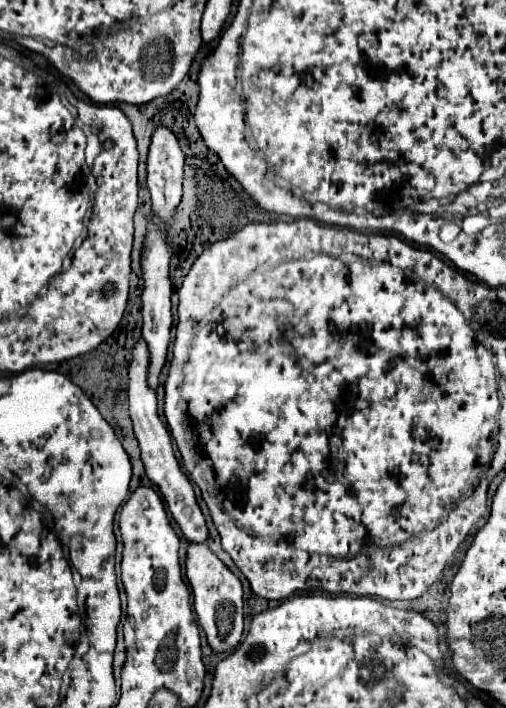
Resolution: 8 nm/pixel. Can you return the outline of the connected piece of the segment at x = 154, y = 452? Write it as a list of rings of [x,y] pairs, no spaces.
[[[140,339],[134,347],[134,359],[130,363],[130,387],[128,387],[128,395],[130,395],[130,417],[134,421],[134,433],[136,439],[140,443],[140,451],[142,451],[142,463],[146,467],[146,475],[148,479],[160,489],[160,493],[166,499],[166,505],[174,517],[174,521],[178,523],[180,531],[184,533],[184,537],[190,543],[208,543],[208,529],[206,529],[206,519],[196,503],[196,493],[194,487],[190,483],[190,479],[186,477],[186,473],[180,469],[178,459],[174,457],[172,451],[172,443],[170,443],[170,433],[166,429],[166,425],[160,421],[158,417],[158,409],[156,409],[156,393],[148,387],[146,383],[146,371],[148,367],[148,347],[146,343]]]

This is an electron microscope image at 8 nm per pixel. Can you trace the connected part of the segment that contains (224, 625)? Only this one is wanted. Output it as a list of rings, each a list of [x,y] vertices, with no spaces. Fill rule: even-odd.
[[[190,545],[186,557],[186,577],[194,593],[194,611],[202,629],[206,631],[208,645],[214,653],[232,653],[242,639],[242,585],[240,579],[204,545]]]

